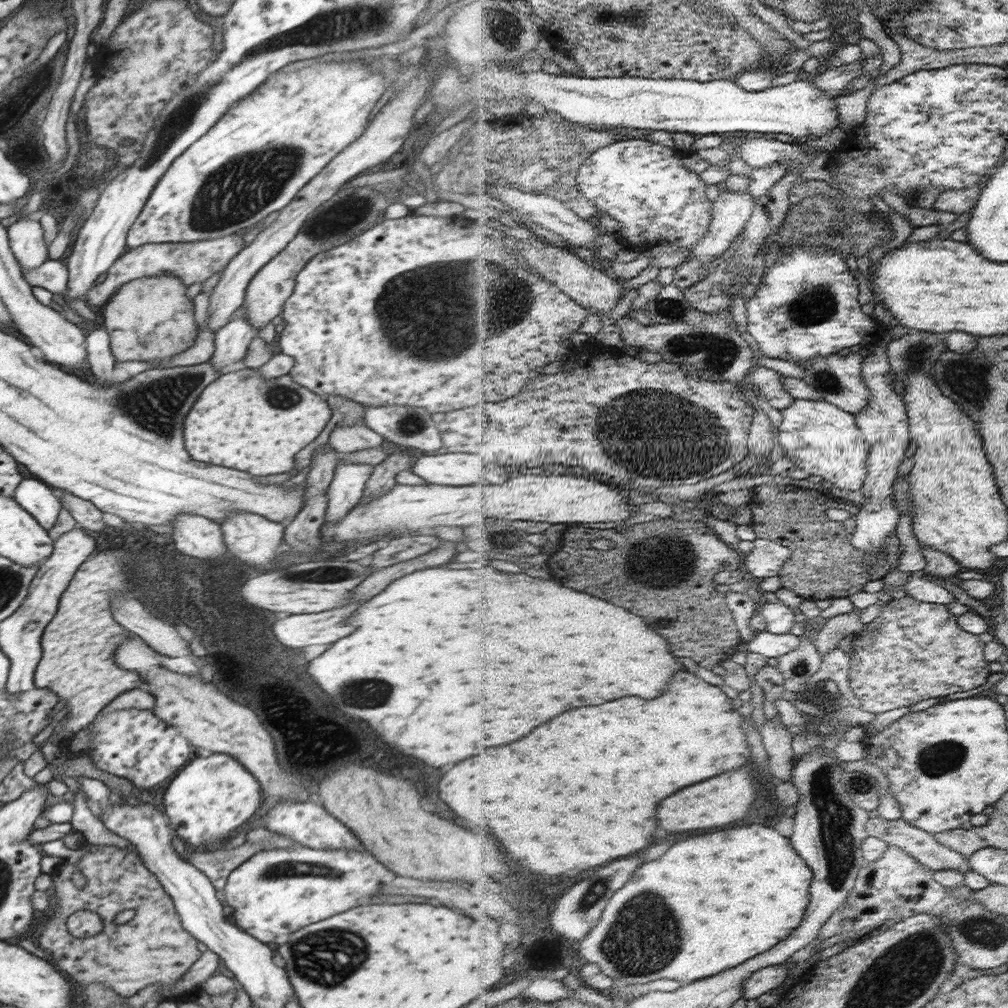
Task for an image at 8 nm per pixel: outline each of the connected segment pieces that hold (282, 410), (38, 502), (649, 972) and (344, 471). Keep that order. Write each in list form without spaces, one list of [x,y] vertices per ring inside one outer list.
[[[244,367],[222,373],[200,394],[186,416],[184,442],[188,454],[198,462],[242,470],[252,476],[282,474],[294,468],[294,456],[302,448],[306,450],[306,446],[326,428],[332,417],[331,411],[324,397],[300,386],[289,374],[267,379],[257,369]]]
[[[24,474],[24,478],[15,488],[14,500],[29,512],[44,528],[50,531],[62,509],[59,498],[44,481]]]
[[[752,824],[752,826],[732,828],[732,830],[728,828],[728,830],[720,830],[720,832],[688,838],[688,840],[676,844],[664,858],[652,860],[652,862],[644,864],[644,868],[640,868],[636,872],[636,876],[628,882],[628,886],[622,888],[612,898],[606,914],[602,917],[602,922],[582,942],[580,952],[590,962],[600,964],[608,976],[625,981],[632,987],[640,983],[648,984],[649,982],[654,982],[654,980],[660,980],[660,978],[671,978],[681,981],[691,980],[691,982],[694,982],[703,978],[716,977],[716,974],[720,974],[720,972],[724,972],[728,968],[736,968],[736,966],[748,962],[750,958],[772,950],[776,944],[786,940],[802,924],[804,914],[808,912],[808,906],[810,906],[810,896],[812,896],[810,888],[812,888],[812,882],[815,882],[814,874],[815,872],[810,868],[810,864],[804,860],[803,856],[798,854],[798,850],[794,848],[790,838],[786,838],[778,830],[774,830],[770,826],[764,826],[764,824]]]
[[[342,464],[335,468],[327,490],[330,502],[327,502],[326,522],[334,526],[334,522],[344,518],[359,503],[373,469],[374,466],[368,464]]]

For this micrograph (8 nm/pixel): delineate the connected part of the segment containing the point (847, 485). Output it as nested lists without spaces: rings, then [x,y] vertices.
[[[797,399],[783,411],[780,444],[801,469],[820,475],[846,490],[862,491],[871,468],[871,444],[864,436],[857,414],[826,400]]]

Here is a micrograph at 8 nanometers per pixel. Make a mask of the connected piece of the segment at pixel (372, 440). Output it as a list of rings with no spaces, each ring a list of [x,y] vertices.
[[[364,424],[340,426],[329,434],[329,445],[337,453],[352,453],[371,448],[380,448],[383,436],[367,428]]]

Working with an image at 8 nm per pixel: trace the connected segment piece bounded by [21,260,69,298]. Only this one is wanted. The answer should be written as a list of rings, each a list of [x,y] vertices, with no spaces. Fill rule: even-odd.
[[[47,260],[38,268],[24,269],[21,273],[30,286],[46,288],[46,290],[52,291],[54,294],[61,294],[64,298],[67,295],[65,290],[69,279],[68,269],[60,261]]]

